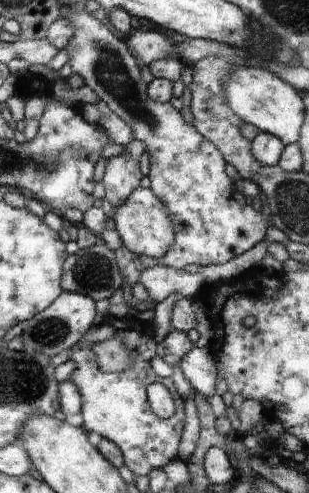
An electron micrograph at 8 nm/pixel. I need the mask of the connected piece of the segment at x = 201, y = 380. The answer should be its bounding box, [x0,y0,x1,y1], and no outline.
[180,347,216,399]

